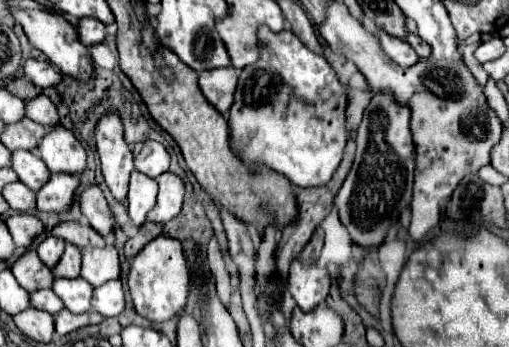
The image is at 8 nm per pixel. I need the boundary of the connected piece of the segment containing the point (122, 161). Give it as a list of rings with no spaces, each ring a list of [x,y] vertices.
[[[108,111],[96,123],[94,137],[106,185],[116,197],[116,201],[120,201],[128,193],[128,179],[134,169],[134,163],[130,145],[124,141],[122,121],[116,115],[116,111]]]

